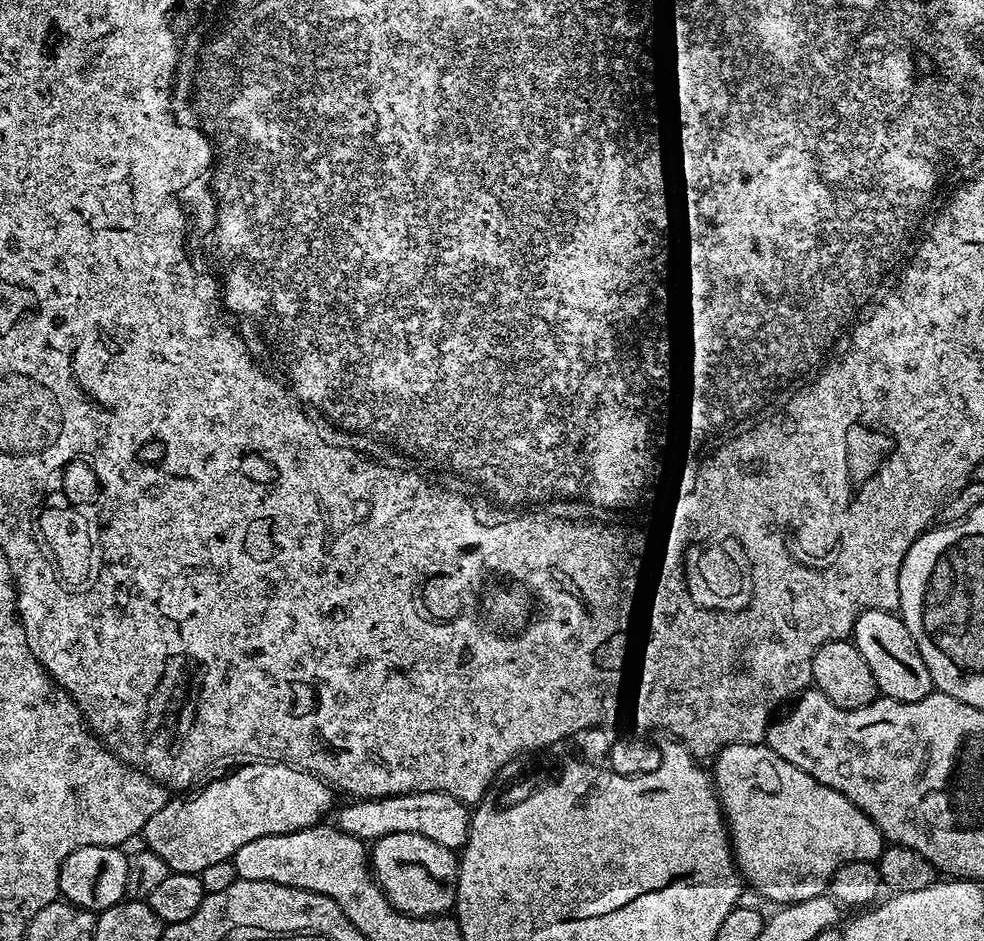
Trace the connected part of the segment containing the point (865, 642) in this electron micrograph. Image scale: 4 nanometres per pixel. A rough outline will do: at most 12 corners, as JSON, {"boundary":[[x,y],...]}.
{"boundary":[[861,612],[854,643],[877,693],[918,702],[930,670],[896,612]]}

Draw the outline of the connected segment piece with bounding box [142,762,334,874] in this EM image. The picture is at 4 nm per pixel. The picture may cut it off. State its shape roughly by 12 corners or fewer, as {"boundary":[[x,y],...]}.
{"boundary":[[244,762],[168,803],[142,840],[198,874],[246,842],[315,828],[333,789]]}

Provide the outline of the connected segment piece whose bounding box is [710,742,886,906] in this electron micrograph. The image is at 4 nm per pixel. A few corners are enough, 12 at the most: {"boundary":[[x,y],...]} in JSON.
{"boundary":[[767,743],[715,753],[741,877],[773,905],[825,895],[886,841]]}

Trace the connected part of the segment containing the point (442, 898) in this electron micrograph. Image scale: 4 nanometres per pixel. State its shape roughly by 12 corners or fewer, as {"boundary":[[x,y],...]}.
{"boundary":[[422,834],[370,848],[384,897],[405,916],[456,903],[458,856]]}

